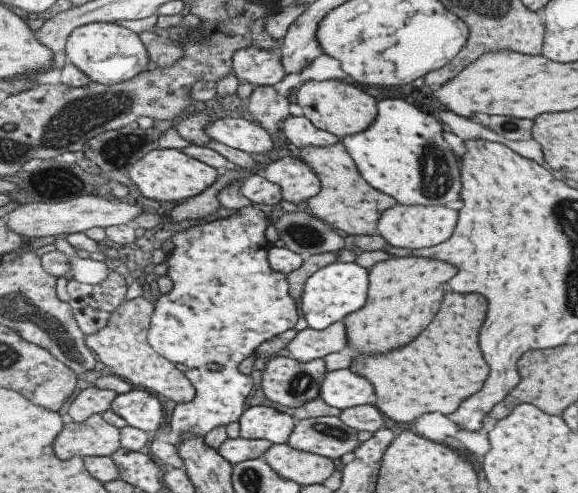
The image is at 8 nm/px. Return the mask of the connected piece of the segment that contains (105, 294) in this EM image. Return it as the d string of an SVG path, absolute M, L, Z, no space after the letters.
M108 270L108 276L100 284L82 284L67 277L65 285L74 320L81 334L94 334L106 326L112 310L124 301L127 280L113 270Z

